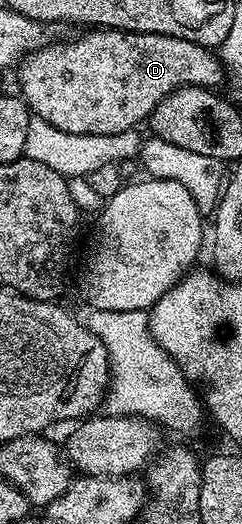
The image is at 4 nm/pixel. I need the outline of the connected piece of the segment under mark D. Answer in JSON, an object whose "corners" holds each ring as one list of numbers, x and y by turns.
{"corners":[[90,29,85,32,87,35,79,37,75,43,57,43,51,41,45,47,41,47,26,56,21,63,17,64,18,83,22,86,20,90,21,98,26,100,26,106,30,108,35,116,42,118,56,129,64,130,66,133,74,134,120,134,125,130,132,130,139,126,138,123,145,124,149,120,150,114,164,101,168,93,172,93,181,87,209,87,217,88,218,82,223,82,224,68,222,60,209,47,201,47,192,41,184,41,180,37,168,37,167,35,157,35,156,33,140,33,139,31,111,31,109,29]]}

